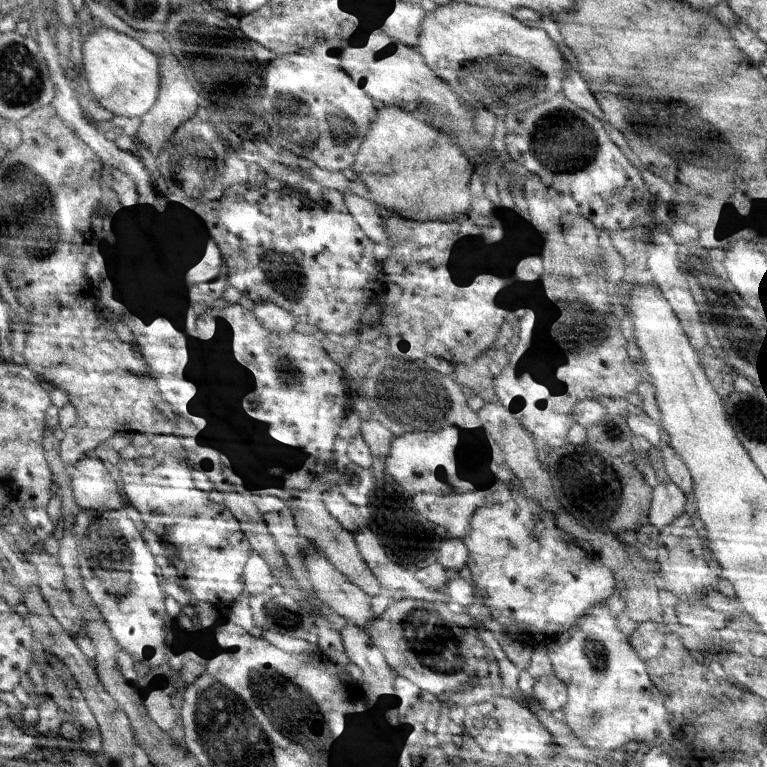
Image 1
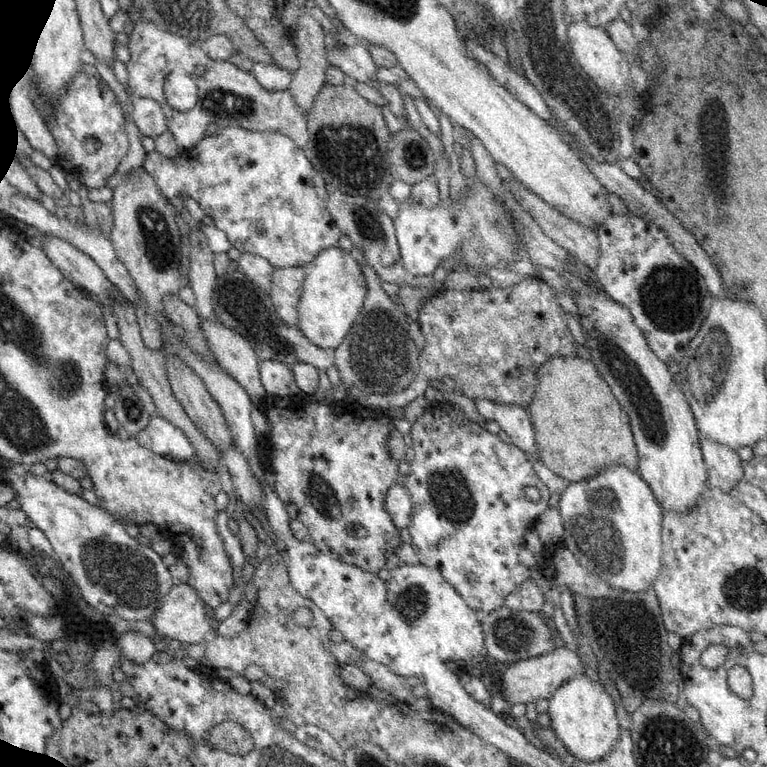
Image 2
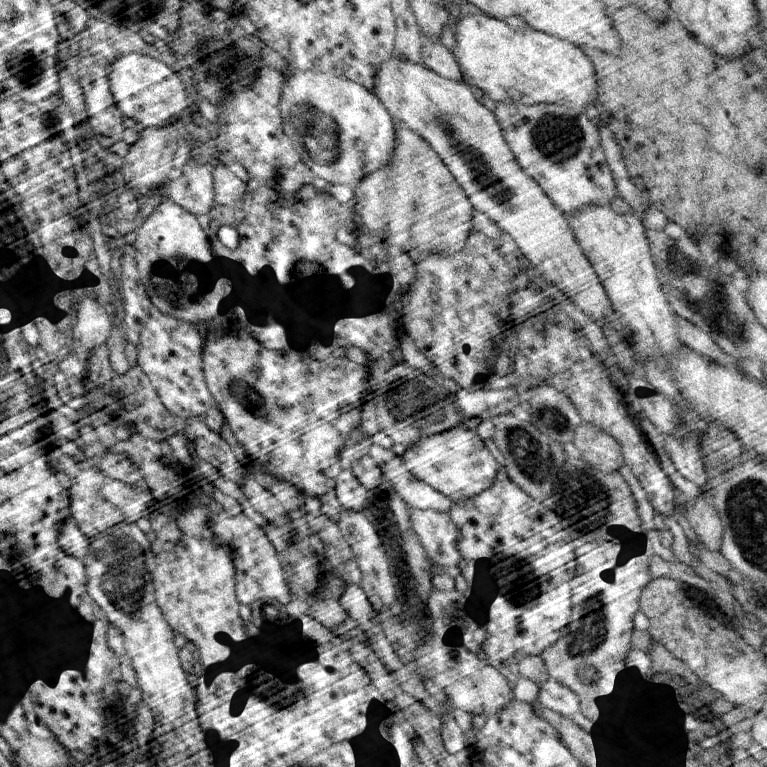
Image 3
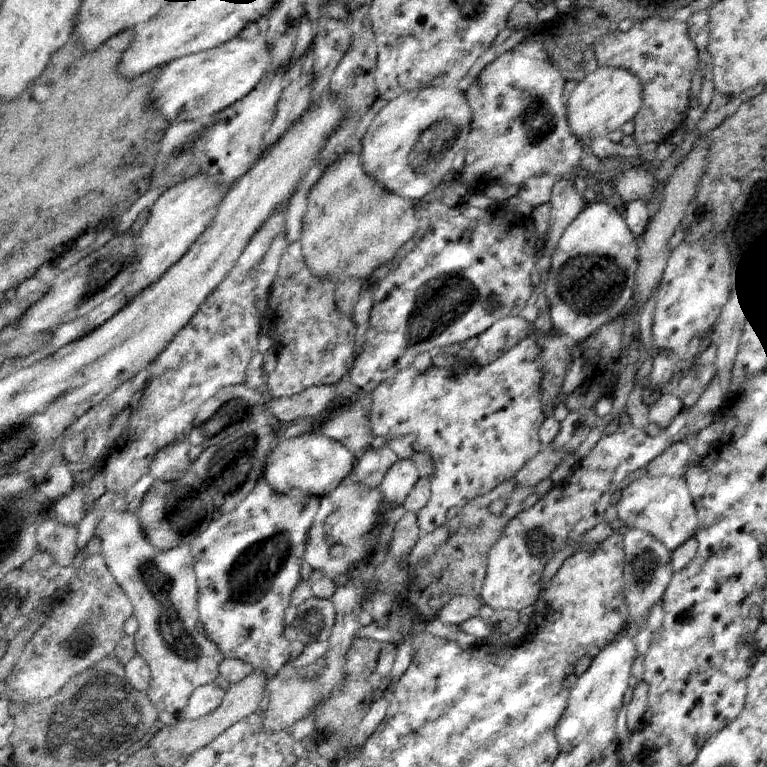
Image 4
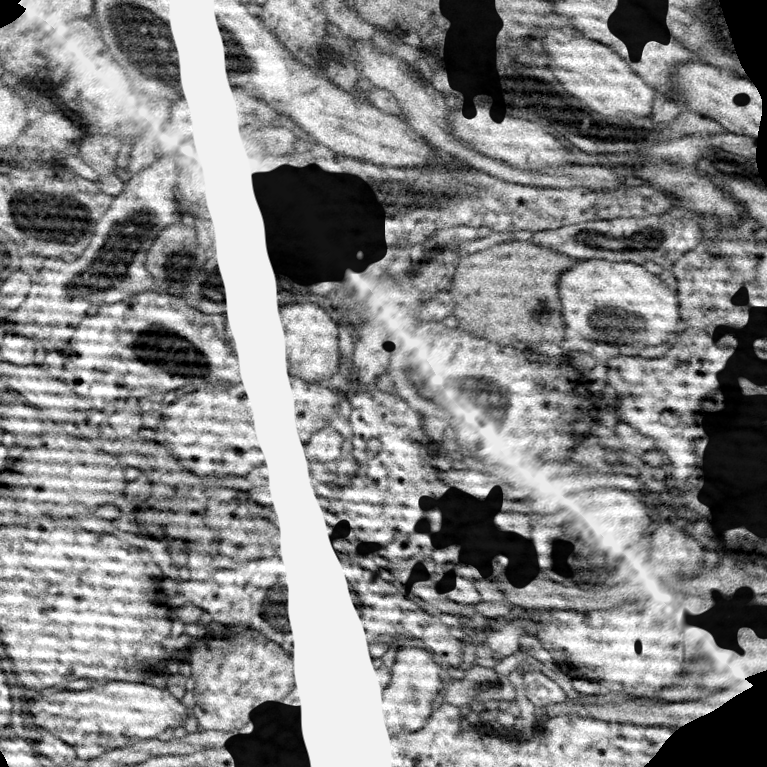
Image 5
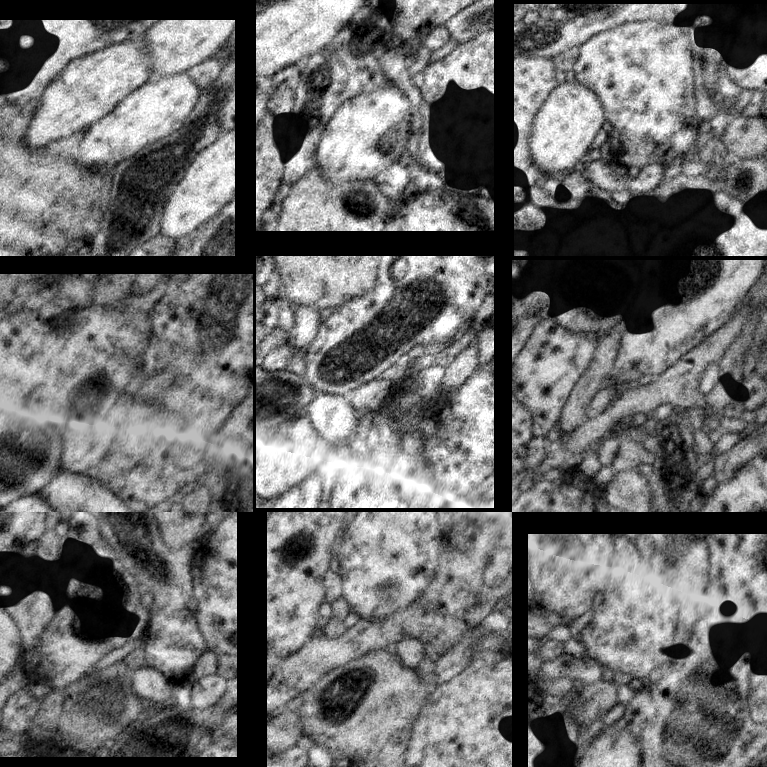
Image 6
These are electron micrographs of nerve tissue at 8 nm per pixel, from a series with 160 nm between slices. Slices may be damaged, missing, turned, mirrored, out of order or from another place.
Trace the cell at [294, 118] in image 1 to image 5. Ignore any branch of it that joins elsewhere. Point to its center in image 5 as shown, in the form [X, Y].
[611, 303]

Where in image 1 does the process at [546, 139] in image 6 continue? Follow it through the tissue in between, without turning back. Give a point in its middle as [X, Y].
[122, 74]

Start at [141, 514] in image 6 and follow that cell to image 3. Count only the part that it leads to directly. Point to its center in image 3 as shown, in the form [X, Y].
[604, 591]

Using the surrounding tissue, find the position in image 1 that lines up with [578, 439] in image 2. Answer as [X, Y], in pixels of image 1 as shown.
[396, 182]

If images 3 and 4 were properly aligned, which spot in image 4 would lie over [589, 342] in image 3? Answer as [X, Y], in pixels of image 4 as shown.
[177, 342]

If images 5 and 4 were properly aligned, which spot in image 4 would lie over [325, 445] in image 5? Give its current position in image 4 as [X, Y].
[405, 481]

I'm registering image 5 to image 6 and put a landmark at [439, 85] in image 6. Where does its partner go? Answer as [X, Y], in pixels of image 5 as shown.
[687, 348]

